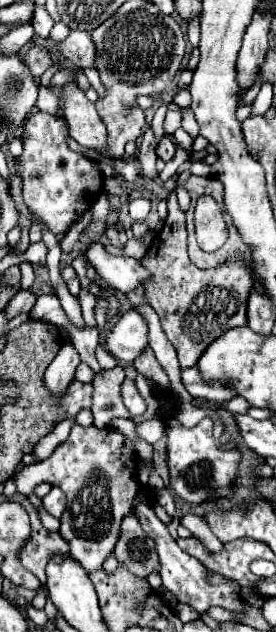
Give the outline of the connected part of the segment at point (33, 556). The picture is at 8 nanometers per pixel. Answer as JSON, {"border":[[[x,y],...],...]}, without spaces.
{"border":[[[22,498],[26,504],[26,512],[30,516],[30,524],[32,524],[32,538],[30,542],[22,548],[20,552],[20,560],[22,564],[44,584],[46,582],[46,564],[52,556],[60,554],[60,556],[72,556],[70,554],[70,546],[68,542],[60,536],[60,532],[48,532],[42,522],[38,512],[32,508],[32,504]]]}

